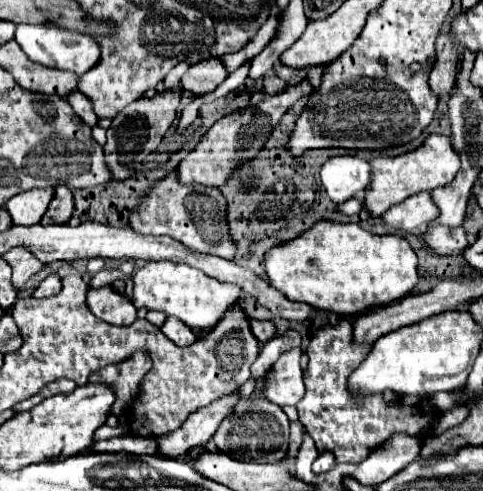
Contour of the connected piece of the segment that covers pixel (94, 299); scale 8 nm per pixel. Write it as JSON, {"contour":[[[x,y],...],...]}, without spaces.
{"contour":[[[102,285],[100,289],[90,289],[86,299],[88,309],[102,321],[110,325],[132,325],[136,321],[136,307],[132,301],[118,293],[112,285]]]}

